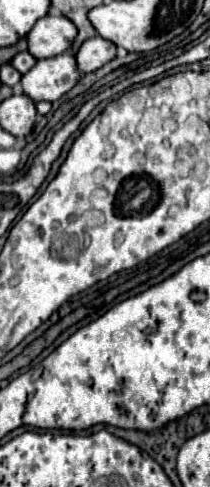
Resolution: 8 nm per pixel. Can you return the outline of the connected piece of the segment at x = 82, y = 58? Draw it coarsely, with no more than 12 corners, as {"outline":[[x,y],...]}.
{"outline":[[100,36],[84,40],[76,52],[82,74],[102,68],[116,46]]}

